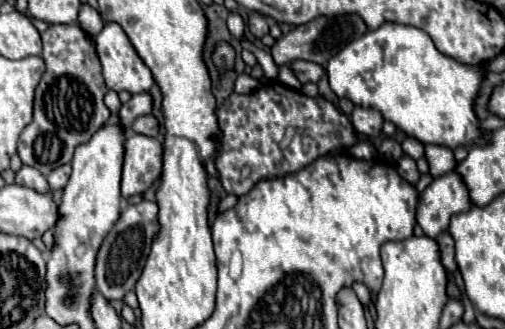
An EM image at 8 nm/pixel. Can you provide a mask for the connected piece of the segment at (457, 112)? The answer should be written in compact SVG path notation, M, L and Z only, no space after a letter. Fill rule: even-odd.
M383 23L379 29L367 31L327 63L329 85L337 97L347 97L361 107L375 107L405 135L449 149L487 145L487 133L473 111L483 75L481 65L465 65L437 51L423 29L399 23Z

